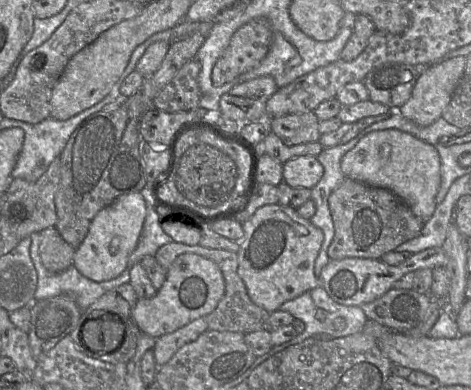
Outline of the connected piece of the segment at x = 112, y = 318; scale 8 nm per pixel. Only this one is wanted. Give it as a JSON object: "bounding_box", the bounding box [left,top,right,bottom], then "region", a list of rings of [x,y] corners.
{"bounding_box":[82,313,124,352],"region":[[[114,313],[88,320],[82,327],[83,341],[94,352],[113,352],[121,345],[124,333],[124,324]]]}

